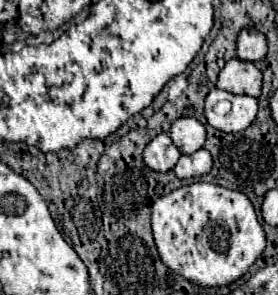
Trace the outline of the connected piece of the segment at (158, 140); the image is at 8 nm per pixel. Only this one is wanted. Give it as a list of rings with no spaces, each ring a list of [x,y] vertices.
[[[164,133],[156,135],[144,149],[144,163],[154,171],[170,171],[180,159],[180,151],[172,143],[172,139]]]

